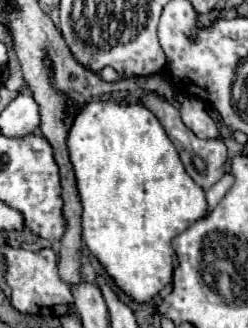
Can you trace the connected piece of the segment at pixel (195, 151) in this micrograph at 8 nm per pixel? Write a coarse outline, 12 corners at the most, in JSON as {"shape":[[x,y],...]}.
{"shape":[[157,94],[143,102],[175,144],[187,174],[203,190],[221,176],[223,140],[201,140],[179,110]]}

